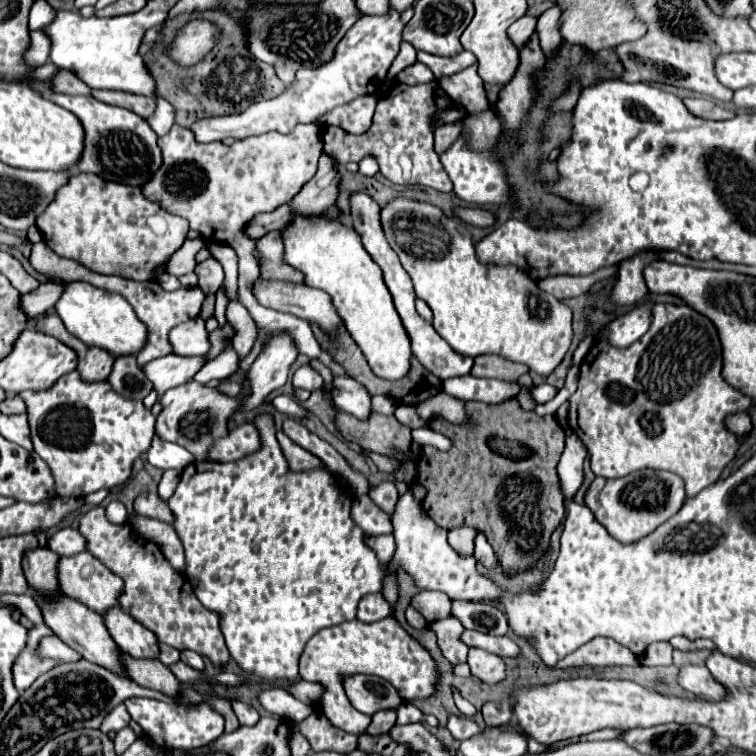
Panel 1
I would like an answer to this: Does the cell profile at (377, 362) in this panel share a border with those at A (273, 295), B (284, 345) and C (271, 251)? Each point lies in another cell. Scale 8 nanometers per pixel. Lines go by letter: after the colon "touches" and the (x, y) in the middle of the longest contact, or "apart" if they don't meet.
A: touches (329, 298)
B: apart
C: touches (287, 263)

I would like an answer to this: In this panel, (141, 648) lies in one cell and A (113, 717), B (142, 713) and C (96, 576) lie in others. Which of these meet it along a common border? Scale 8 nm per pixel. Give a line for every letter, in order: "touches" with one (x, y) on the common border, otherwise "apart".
A: apart
B: apart
C: touches (110, 608)

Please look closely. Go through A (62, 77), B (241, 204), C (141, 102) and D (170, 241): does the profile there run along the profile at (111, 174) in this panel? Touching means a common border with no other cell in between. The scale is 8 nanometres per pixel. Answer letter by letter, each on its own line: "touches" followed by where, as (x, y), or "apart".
A: touches (70, 94)
B: touches (160, 162)
C: touches (118, 106)
D: touches (107, 179)

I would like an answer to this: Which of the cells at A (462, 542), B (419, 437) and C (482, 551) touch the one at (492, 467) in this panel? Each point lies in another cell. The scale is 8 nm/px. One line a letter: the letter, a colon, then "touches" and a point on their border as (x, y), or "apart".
A: touches (463, 525)
B: touches (441, 434)
C: touches (489, 543)

